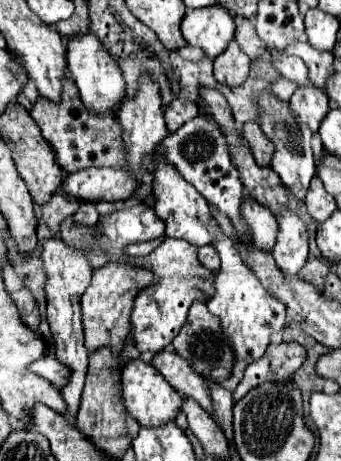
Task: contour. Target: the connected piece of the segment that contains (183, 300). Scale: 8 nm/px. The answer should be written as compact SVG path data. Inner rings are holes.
M166 237L158 249L154 249L148 256L132 258L123 254L120 259L130 259L137 267L148 269L155 274L154 281L160 279L158 283L154 283L148 289L138 293L138 297L134 301L134 309L132 309L132 327L134 327L132 339L134 339L136 347L140 349L140 353L144 353L144 351L158 353L166 345L170 345L172 339L176 337L176 333L182 329L190 305L194 301L208 301L208 297L214 295L216 271L206 269L198 261L196 245L169 237ZM190 285L196 289L192 289ZM204 293L208 297L204 297Z

